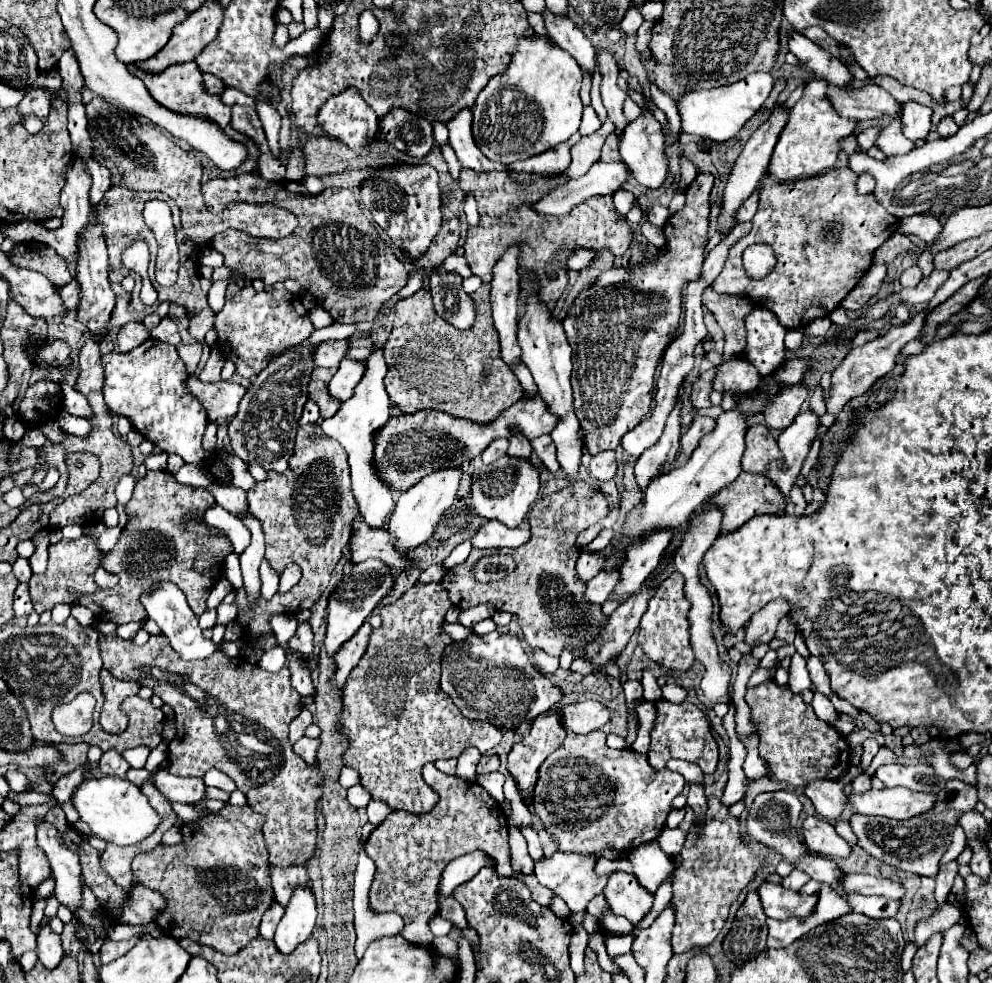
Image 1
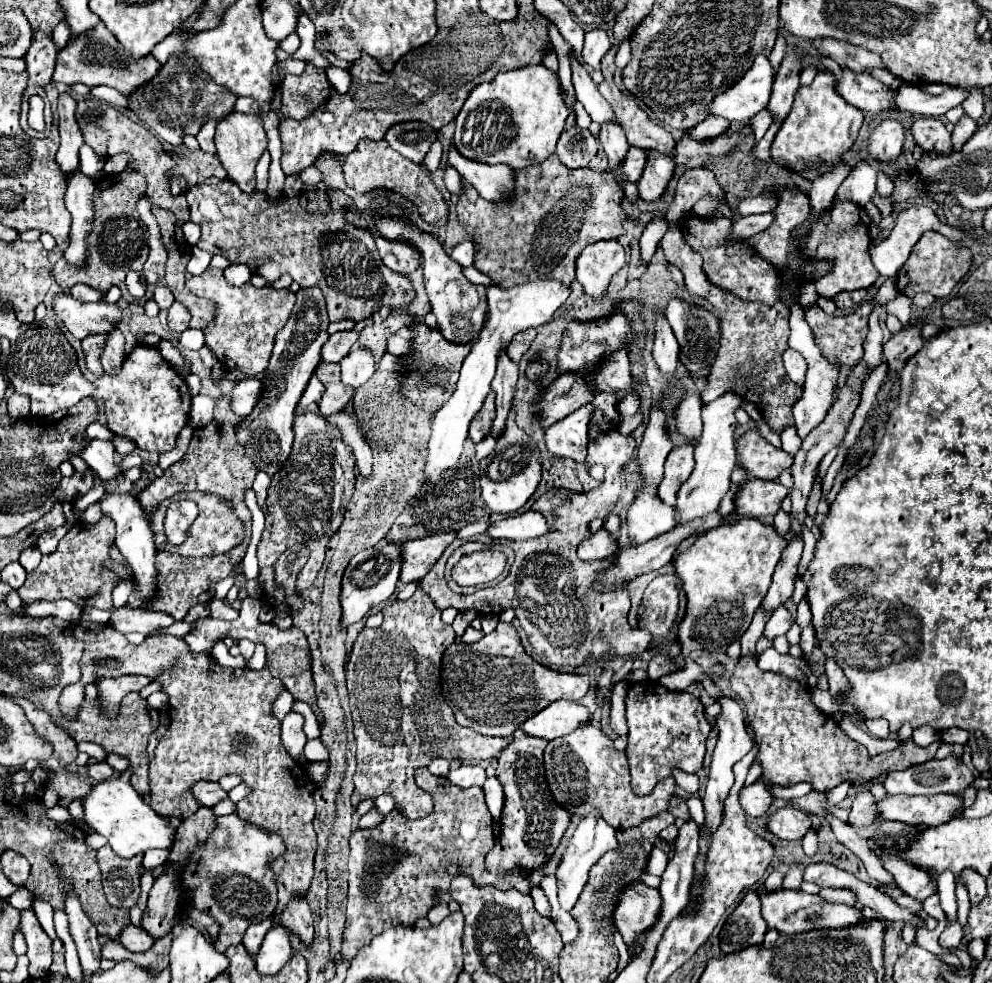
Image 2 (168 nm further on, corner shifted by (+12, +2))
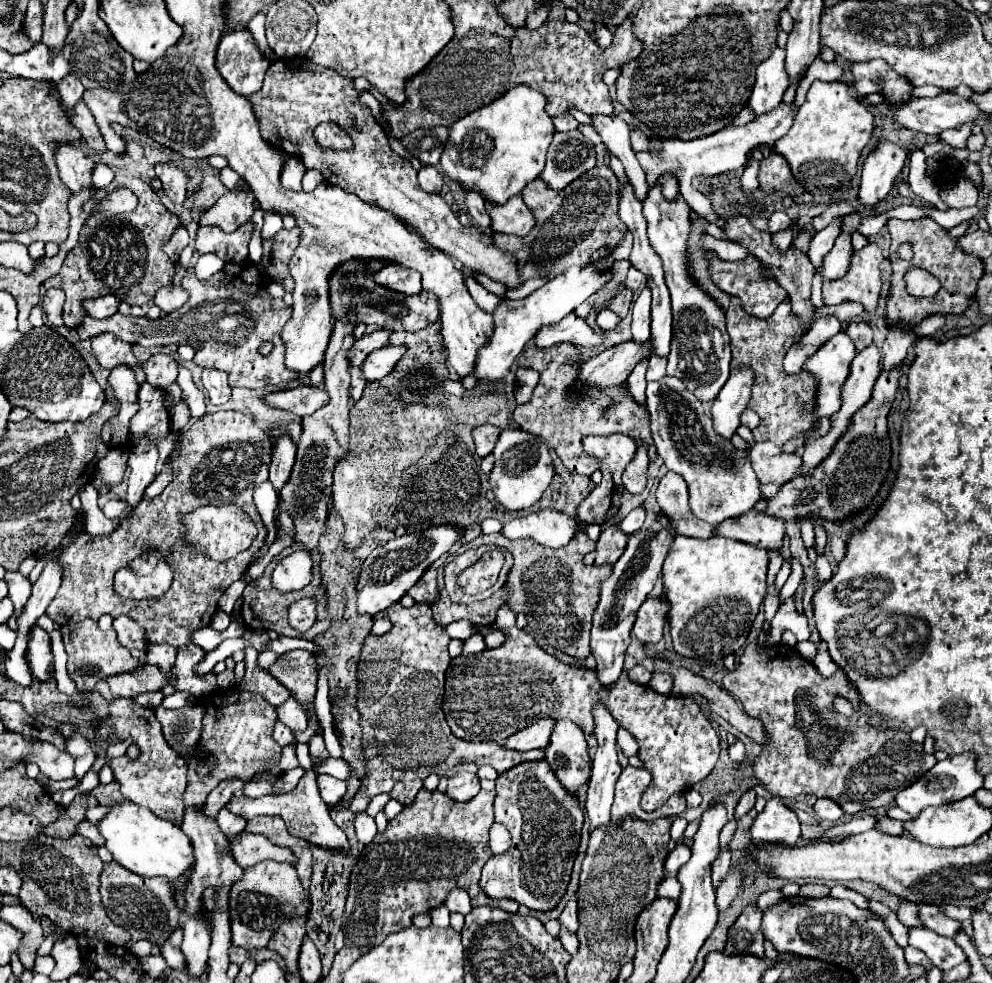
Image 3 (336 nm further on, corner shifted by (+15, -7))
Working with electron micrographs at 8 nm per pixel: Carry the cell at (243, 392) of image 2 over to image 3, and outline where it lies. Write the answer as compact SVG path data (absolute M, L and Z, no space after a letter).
M300 385L294 389L284 389L284 391L276 391L276 393L268 393L264 397L266 405L294 413L298 417L310 415L314 413L320 405L324 405L324 401L328 403L328 395L324 389L314 389L308 385Z

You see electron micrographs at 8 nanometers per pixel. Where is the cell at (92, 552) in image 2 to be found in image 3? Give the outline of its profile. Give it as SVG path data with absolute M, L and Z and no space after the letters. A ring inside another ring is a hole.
M218 411L204 415L184 429L180 443L182 449L172 463L174 479L158 497L144 497L130 523L120 523L108 537L82 533L60 553L58 561L62 565L62 585L58 595L48 605L48 615L58 625L66 625L70 619L98 621L104 613L112 617L128 615L146 631L150 641L170 643L172 647L188 645L190 633L210 625L214 613L218 611L218 599L222 593L242 577L248 563L254 559L254 551L264 545L266 527L262 525L252 503L252 493L262 481L268 479L272 437L258 429L246 413ZM208 503L236 503L248 511L258 527L258 537L252 541L252 547L228 563L212 563L210 559L180 547L180 515L184 515L184 511L192 511L192 507ZM146 549L156 549L168 559L168 565L174 571L172 587L162 597L154 599L122 599L114 591L114 575Z

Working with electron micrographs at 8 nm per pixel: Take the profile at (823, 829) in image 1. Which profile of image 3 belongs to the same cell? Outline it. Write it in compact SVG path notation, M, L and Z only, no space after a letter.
M772 797L766 801L766 807L754 819L750 827L750 837L754 841L780 843L788 847L796 847L802 833L800 821L792 809L788 809L780 799Z

